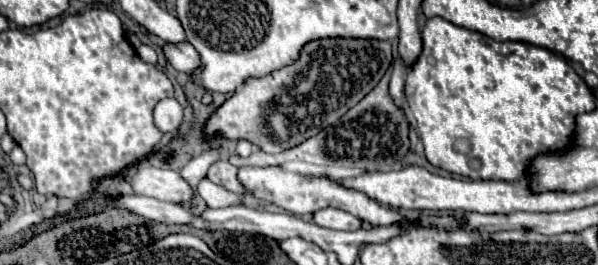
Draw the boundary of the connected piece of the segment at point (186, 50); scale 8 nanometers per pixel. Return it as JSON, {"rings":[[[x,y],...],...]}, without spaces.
{"rings":[[[178,43],[178,45],[166,45],[164,47],[164,53],[166,53],[166,59],[170,61],[170,65],[176,69],[176,71],[182,71],[182,73],[194,73],[194,69],[198,69],[200,65],[200,57],[198,57],[198,51],[190,45],[190,43]]]}

